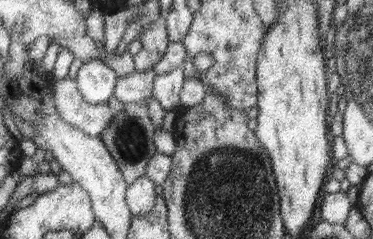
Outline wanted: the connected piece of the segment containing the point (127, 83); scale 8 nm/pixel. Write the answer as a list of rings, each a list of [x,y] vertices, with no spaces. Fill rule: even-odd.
[[[154,69],[144,72],[132,71],[117,80],[114,95],[123,104],[149,101],[152,99],[152,92],[154,92],[154,78],[156,76]]]

